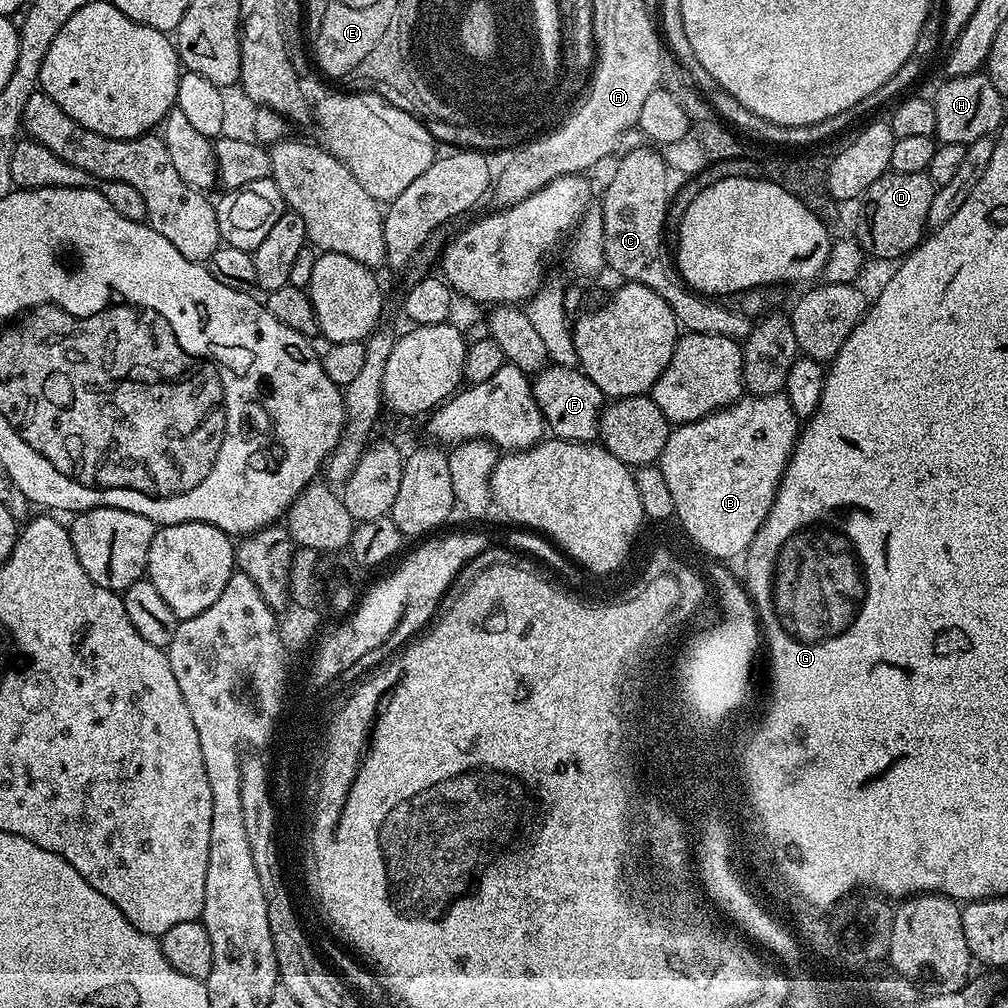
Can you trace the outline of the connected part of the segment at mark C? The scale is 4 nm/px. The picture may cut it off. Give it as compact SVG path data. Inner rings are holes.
M655 147L632 148L616 164L604 188L604 259L625 281L654 290L674 310L681 329L698 334L729 336L740 342L752 331L753 321L727 308L727 303L692 291L676 268L676 261L664 249L664 223L670 212L670 169Z

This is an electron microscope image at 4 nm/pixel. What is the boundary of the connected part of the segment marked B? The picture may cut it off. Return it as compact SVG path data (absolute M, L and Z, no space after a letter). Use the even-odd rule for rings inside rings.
M745 394L730 406L720 408L706 418L698 418L689 424L677 424L669 431L666 450L662 450L658 466L674 498L675 519L680 520L685 534L705 552L705 557L728 562L731 556L743 557L747 553L762 522L766 522L770 514L776 491L780 489L780 480L801 431L801 417L797 416L794 406L790 406L784 394Z

